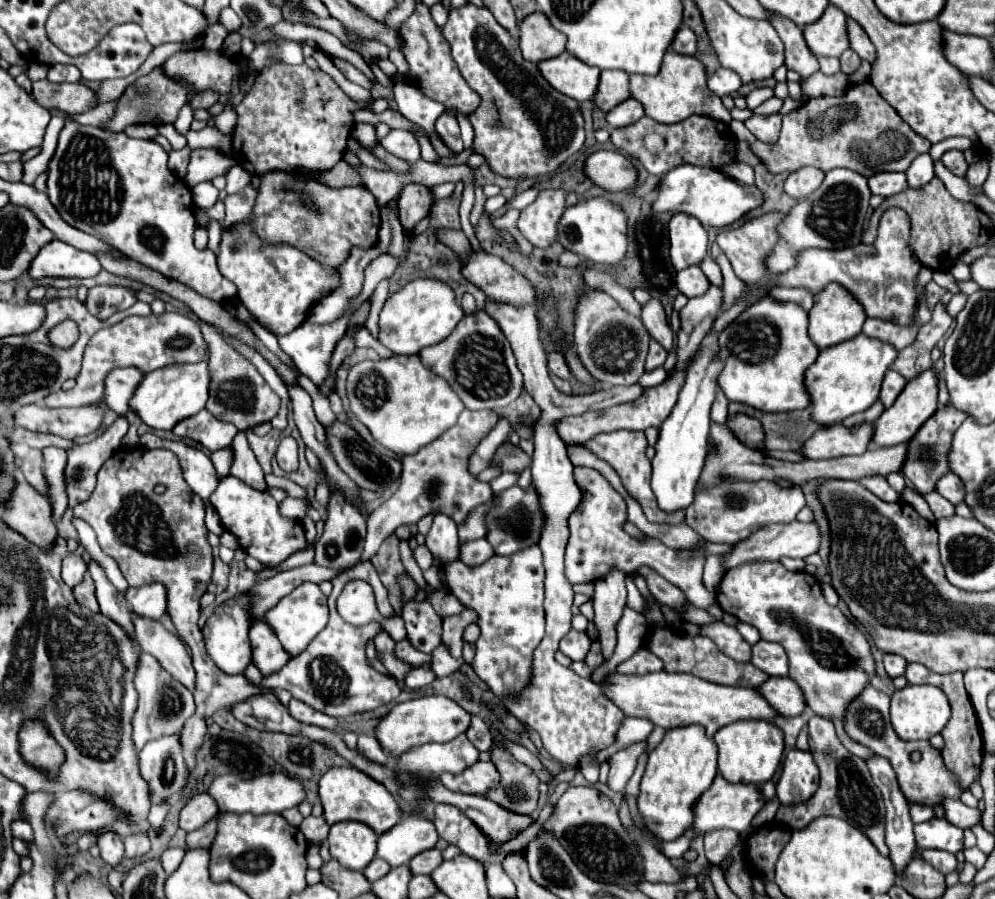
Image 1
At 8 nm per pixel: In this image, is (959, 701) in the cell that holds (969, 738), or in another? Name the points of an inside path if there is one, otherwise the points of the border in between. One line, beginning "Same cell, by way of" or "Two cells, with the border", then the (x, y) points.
Same cell, by way of (959, 720)

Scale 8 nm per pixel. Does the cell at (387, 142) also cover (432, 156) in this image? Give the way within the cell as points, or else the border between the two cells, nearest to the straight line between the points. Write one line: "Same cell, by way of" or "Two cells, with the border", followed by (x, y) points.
Two cells, with the border (409, 130), (411, 133), (414, 133), (414, 135), (416, 135), (416, 138), (420, 143), (421, 159)

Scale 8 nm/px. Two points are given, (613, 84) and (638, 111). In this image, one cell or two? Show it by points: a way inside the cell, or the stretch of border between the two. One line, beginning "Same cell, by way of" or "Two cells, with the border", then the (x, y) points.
Two cells, with the border (603, 115), (608, 113), (608, 111), (613, 110), (613, 108), (616, 107), (618, 103), (623, 103), (626, 99), (629, 99), (631, 96)

